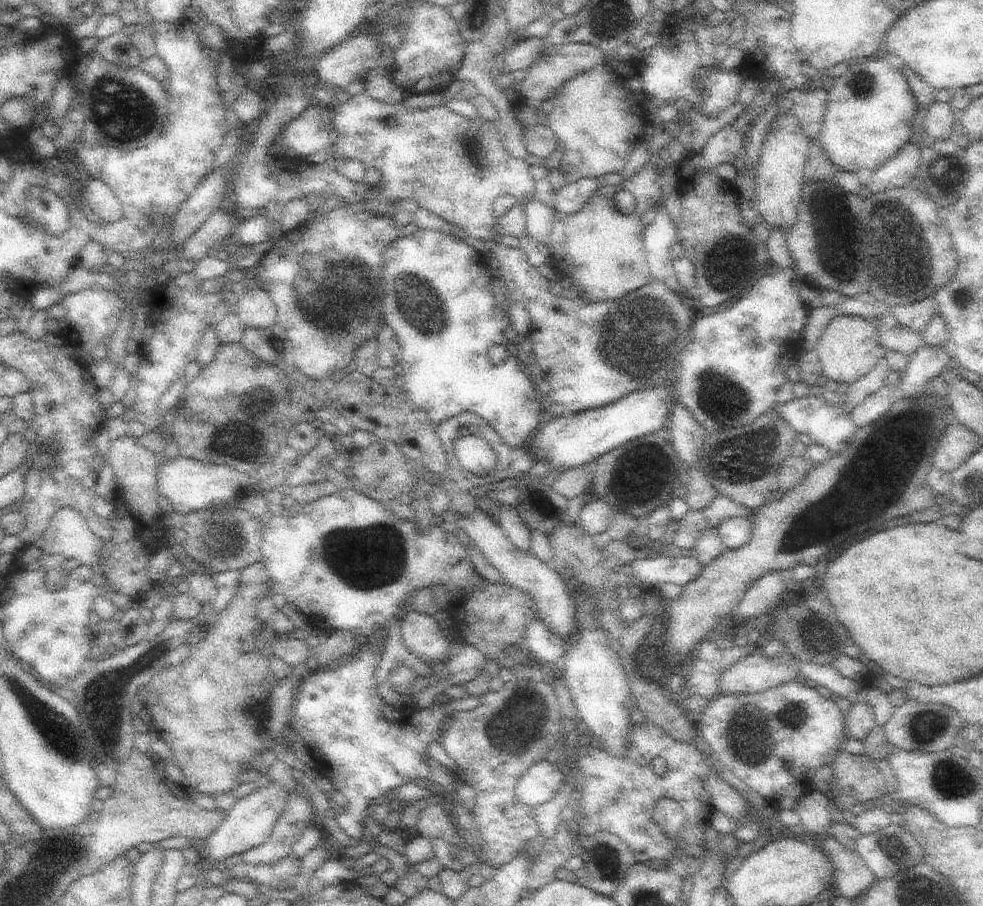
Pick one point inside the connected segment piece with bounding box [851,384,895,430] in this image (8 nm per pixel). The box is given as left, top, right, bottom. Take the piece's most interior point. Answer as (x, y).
(871, 408)

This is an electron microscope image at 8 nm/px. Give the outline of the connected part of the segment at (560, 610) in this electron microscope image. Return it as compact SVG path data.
M473 510L471 514L461 516L457 520L457 528L461 528L469 536L469 542L473 542L481 550L481 554L487 558L489 566L499 570L505 584L509 584L509 586L513 586L513 588L517 588L517 590L521 590L533 598L533 602L537 606L539 620L553 634L557 634L565 646L565 638L569 638L569 634L573 634L573 618L575 618L577 610L573 610L573 598L567 592L565 582L551 570L551 566L541 564L533 554L519 552L509 542L509 538L501 532L501 528L493 522L493 518L485 516L481 510Z

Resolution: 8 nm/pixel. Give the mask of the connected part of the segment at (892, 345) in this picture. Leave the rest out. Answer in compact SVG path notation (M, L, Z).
M877 322L875 324L877 330L879 330L879 338L881 338L881 346L889 352L899 352L899 354L905 354L905 356L913 356L921 346L923 346L923 340L921 340L921 334L917 332L911 332L909 328L887 328L885 324Z

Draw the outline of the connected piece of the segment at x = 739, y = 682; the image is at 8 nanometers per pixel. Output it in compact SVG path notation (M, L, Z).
M751 650L749 656L737 660L735 666L729 666L729 670L719 676L719 696L761 694L791 680L799 680L797 662L791 656L763 656Z

